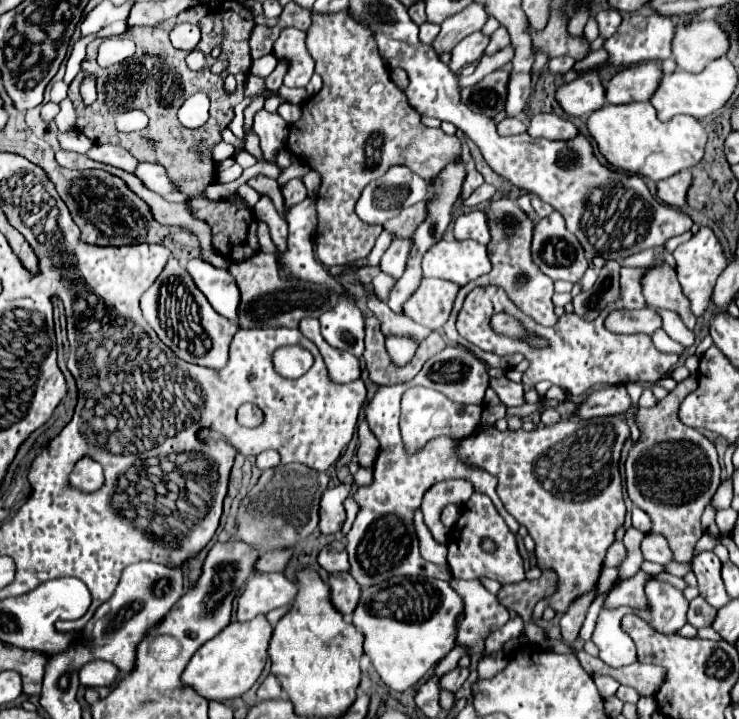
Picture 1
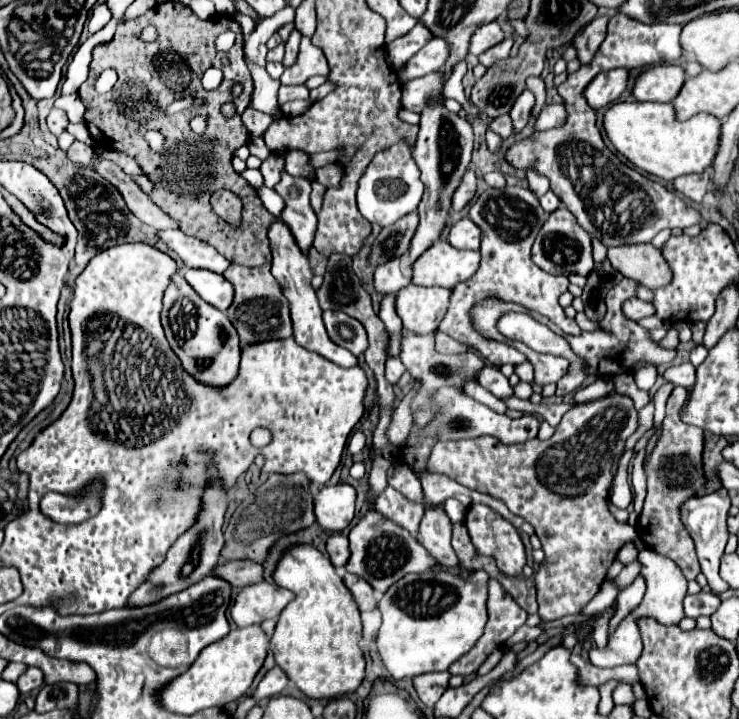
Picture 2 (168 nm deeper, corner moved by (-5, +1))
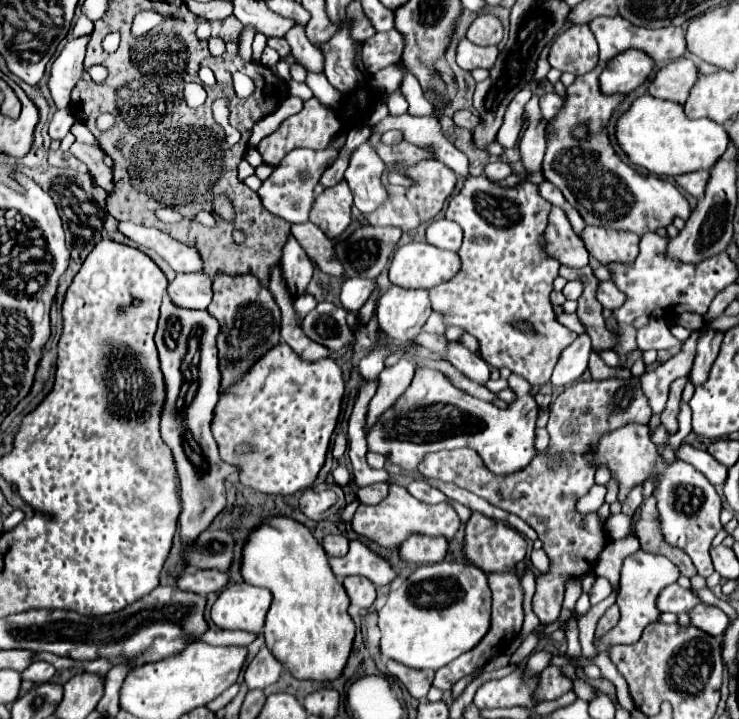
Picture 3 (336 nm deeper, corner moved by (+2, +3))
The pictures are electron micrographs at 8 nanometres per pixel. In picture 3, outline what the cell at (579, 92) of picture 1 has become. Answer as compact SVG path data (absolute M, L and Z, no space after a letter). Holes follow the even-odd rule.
M626 49L612 57L600 75L604 93L630 93L638 89L654 69L654 59L640 49Z

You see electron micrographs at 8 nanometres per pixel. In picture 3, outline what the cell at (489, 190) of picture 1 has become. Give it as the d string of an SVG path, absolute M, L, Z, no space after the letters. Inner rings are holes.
M494 161L494 163L488 163L486 169L484 169L484 175L492 181L500 181L500 179L506 179L508 175L512 175L512 167L504 161Z

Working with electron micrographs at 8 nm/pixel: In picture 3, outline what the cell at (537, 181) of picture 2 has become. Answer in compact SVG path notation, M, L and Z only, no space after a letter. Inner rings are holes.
M532 95L532 99L526 105L528 113L528 127L520 139L520 153L522 153L522 163L528 173L538 171L544 159L546 151L546 119L540 115L538 107L538 95Z

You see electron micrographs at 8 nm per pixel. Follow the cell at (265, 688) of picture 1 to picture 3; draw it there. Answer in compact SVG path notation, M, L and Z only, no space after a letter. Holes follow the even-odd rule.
M264 645L252 659L252 663L246 667L244 681L248 683L248 689L266 689L268 685L278 681L280 673L282 673L282 663Z

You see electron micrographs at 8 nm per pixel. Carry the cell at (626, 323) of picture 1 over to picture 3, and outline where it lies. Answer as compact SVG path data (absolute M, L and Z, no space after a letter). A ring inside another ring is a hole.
M600 281L596 299L602 303L604 309L616 309L620 303L624 303L624 295L618 291L618 287L612 281Z

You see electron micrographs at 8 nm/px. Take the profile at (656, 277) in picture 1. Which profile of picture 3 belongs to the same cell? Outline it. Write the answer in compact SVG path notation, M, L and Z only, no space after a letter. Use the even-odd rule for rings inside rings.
M586 225L580 237L588 253L596 257L602 265L612 261L632 263L632 259L636 259L640 237L636 237L630 231L616 231L616 229Z

